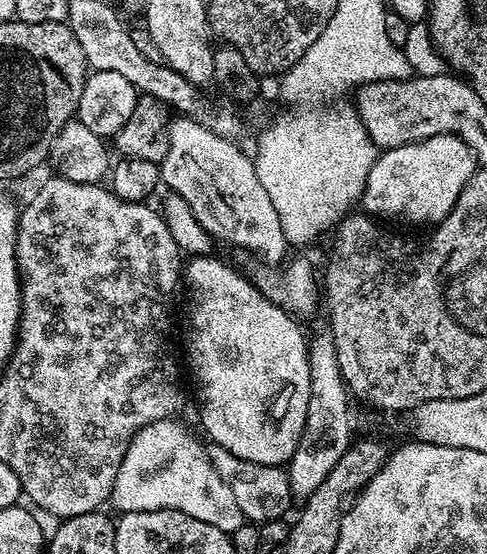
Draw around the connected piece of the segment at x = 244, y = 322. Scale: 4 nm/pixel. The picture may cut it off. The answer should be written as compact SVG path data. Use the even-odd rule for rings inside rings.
M195 256L191 263L185 266L185 286L191 289L191 307L187 310L187 358L191 361L191 374L199 385L199 402L203 405L203 411L199 418L203 421L202 433L211 437L214 445L233 452L233 456L241 456L241 460L253 460L253 464L269 464L270 466L286 467L291 461L293 452L301 440L301 432L305 428L305 418L309 412L309 400L311 399L311 385L309 384L309 360L307 359L308 335L303 335L303 330L298 326L296 319L287 311L282 310L276 302L263 295L254 281L251 282L243 274L238 274L231 266L226 266L216 256Z

